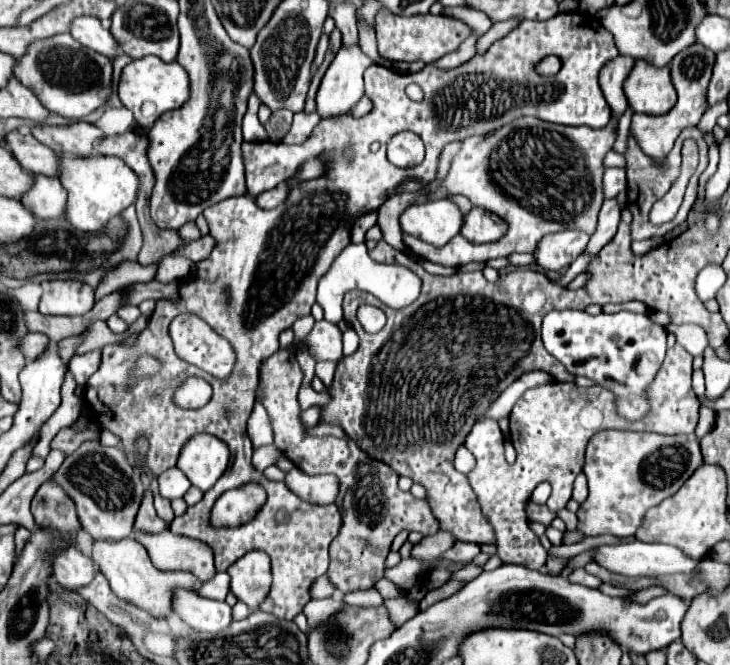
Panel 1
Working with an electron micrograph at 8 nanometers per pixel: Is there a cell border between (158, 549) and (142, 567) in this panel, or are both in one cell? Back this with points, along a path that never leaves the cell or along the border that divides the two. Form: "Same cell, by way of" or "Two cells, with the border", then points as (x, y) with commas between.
Two cells, with the border (132, 536), (133, 539), (136, 539), (145, 547), (153, 565), (157, 569), (161, 571), (188, 571), (193, 573), (195, 577), (198, 577), (200, 584)

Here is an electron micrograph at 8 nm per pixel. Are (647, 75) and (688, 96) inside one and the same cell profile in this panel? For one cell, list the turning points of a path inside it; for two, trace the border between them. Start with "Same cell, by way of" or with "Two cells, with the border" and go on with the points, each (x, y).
Two cells, with the border (634, 114), (645, 114), (653, 117), (665, 116), (676, 105), (678, 95), (675, 91), (673, 82), (671, 81), (669, 66)

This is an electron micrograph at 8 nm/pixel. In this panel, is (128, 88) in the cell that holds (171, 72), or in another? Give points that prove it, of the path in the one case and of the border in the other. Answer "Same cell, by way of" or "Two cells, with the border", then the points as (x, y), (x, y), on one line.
Same cell, by way of (156, 96)

